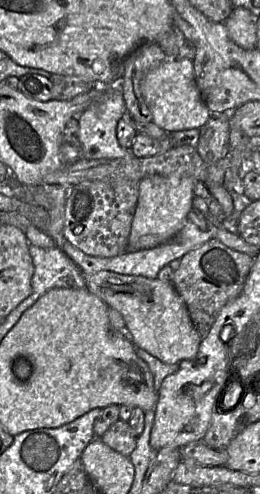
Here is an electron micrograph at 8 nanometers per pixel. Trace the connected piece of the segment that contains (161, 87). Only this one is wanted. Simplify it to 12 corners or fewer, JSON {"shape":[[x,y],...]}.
{"shape":[[165,59],[143,78],[152,121],[167,133],[212,116],[192,60]]}

